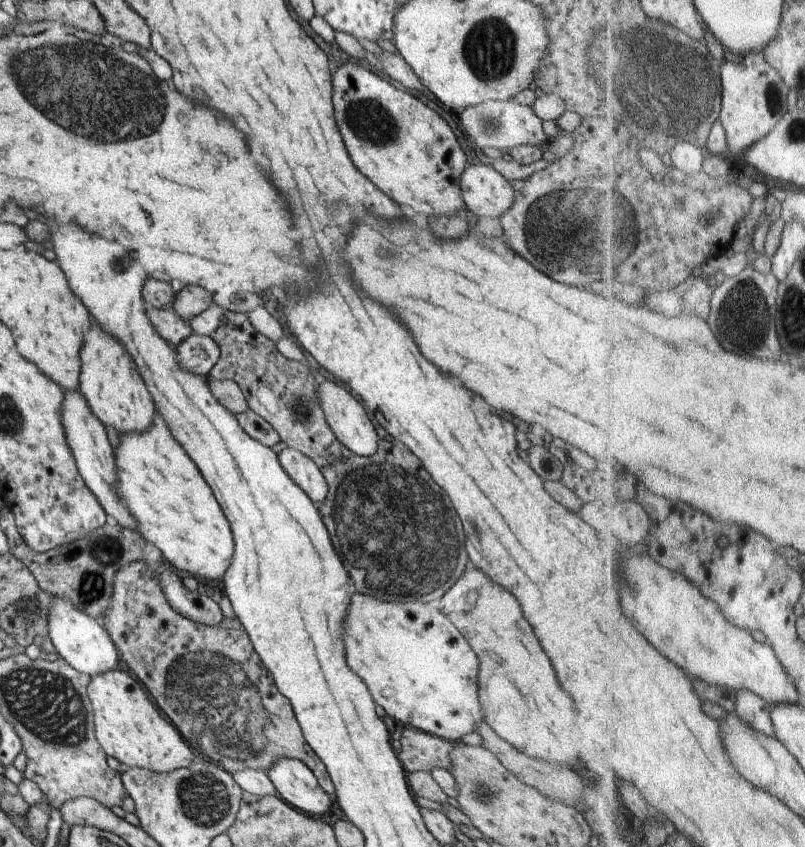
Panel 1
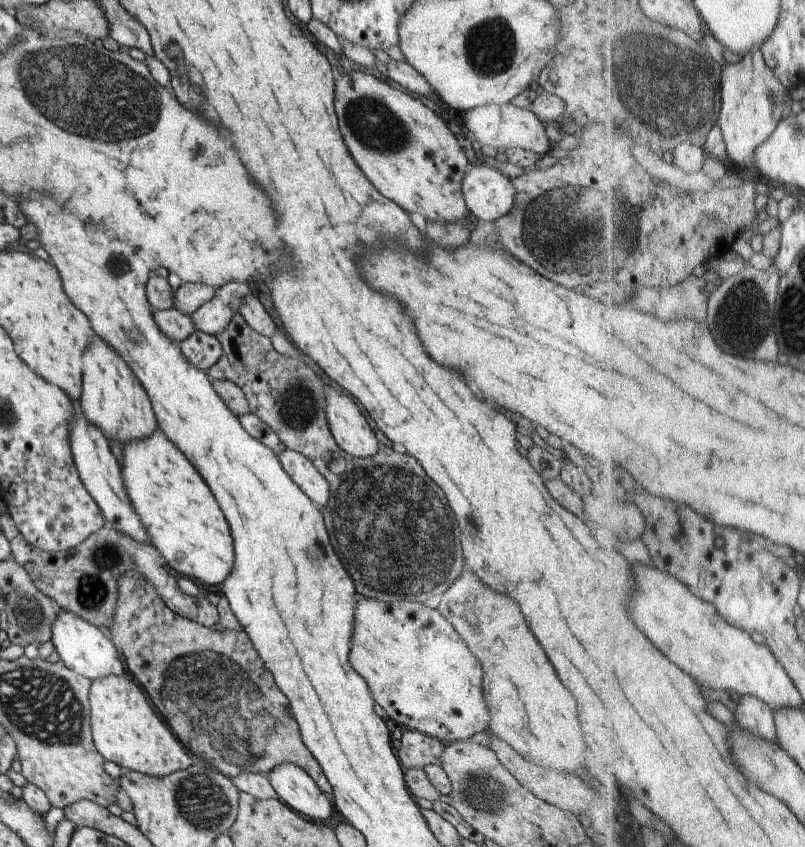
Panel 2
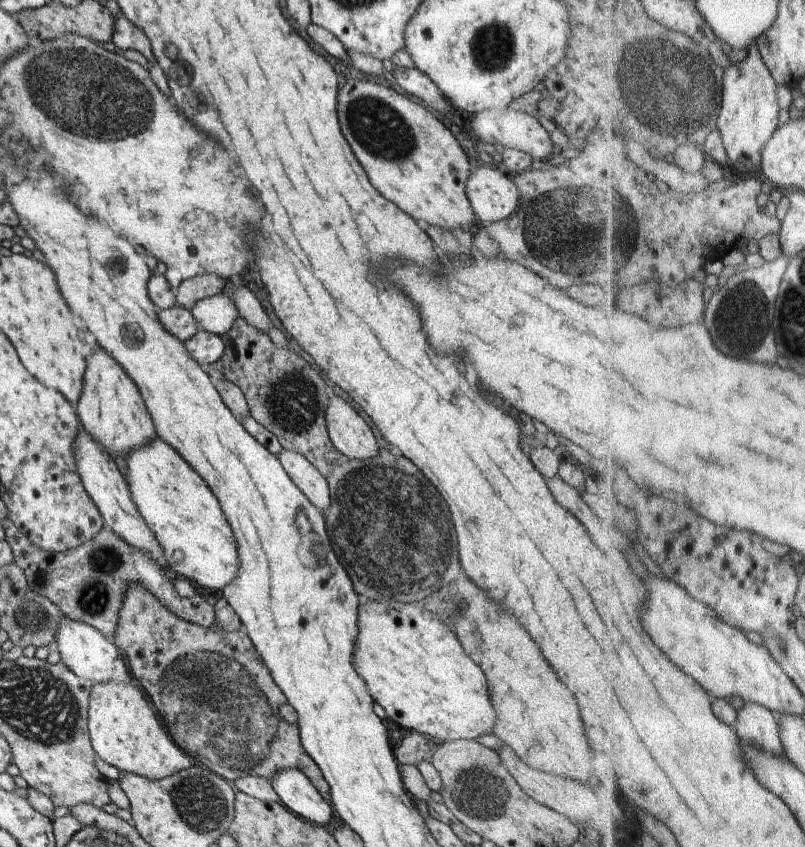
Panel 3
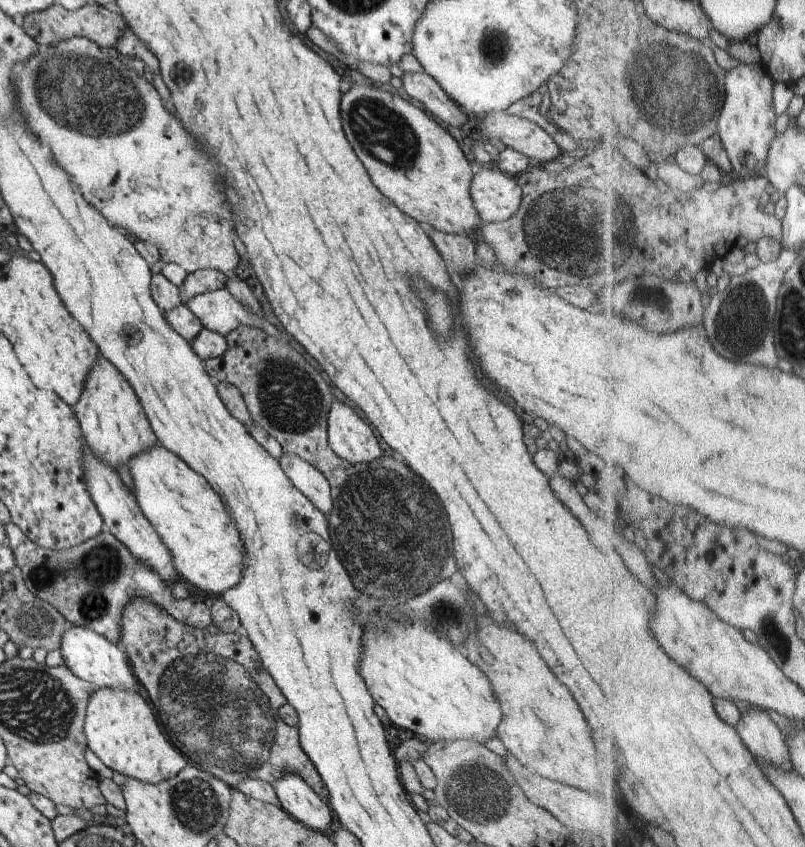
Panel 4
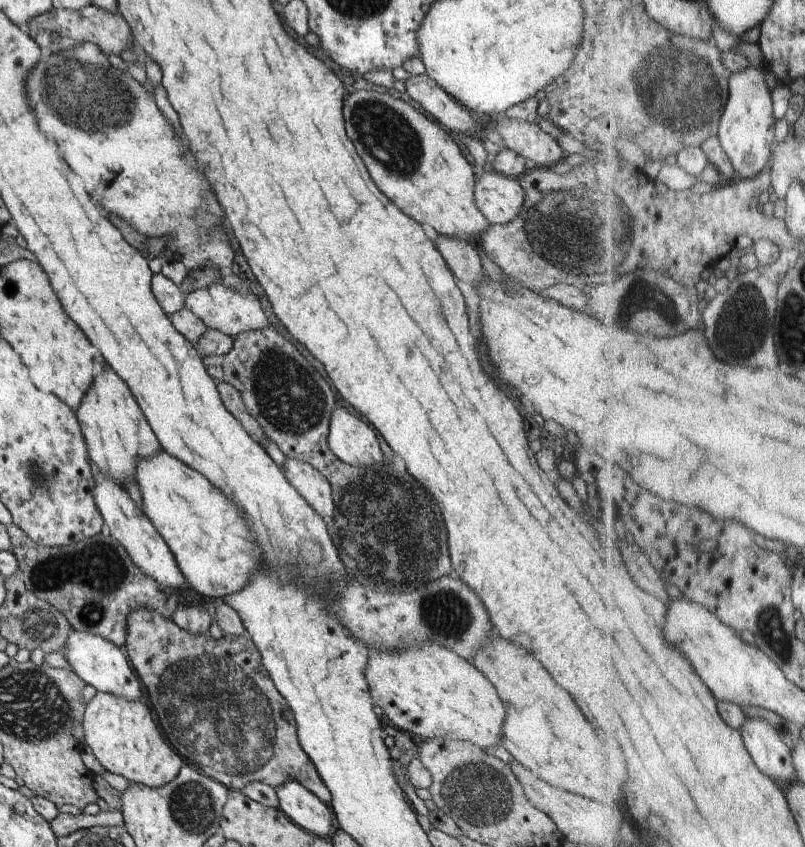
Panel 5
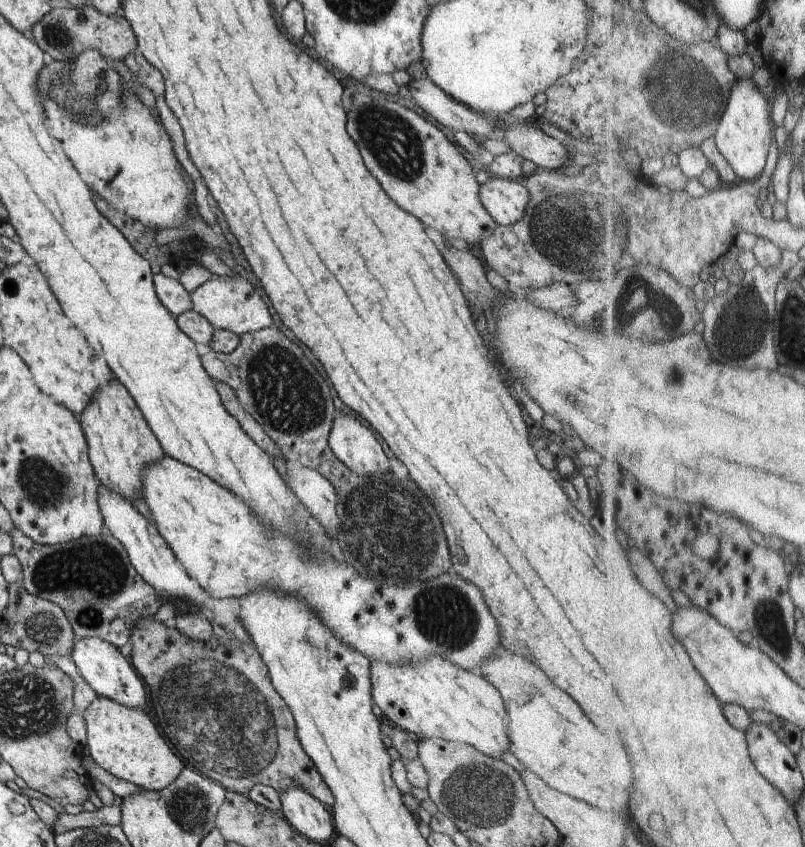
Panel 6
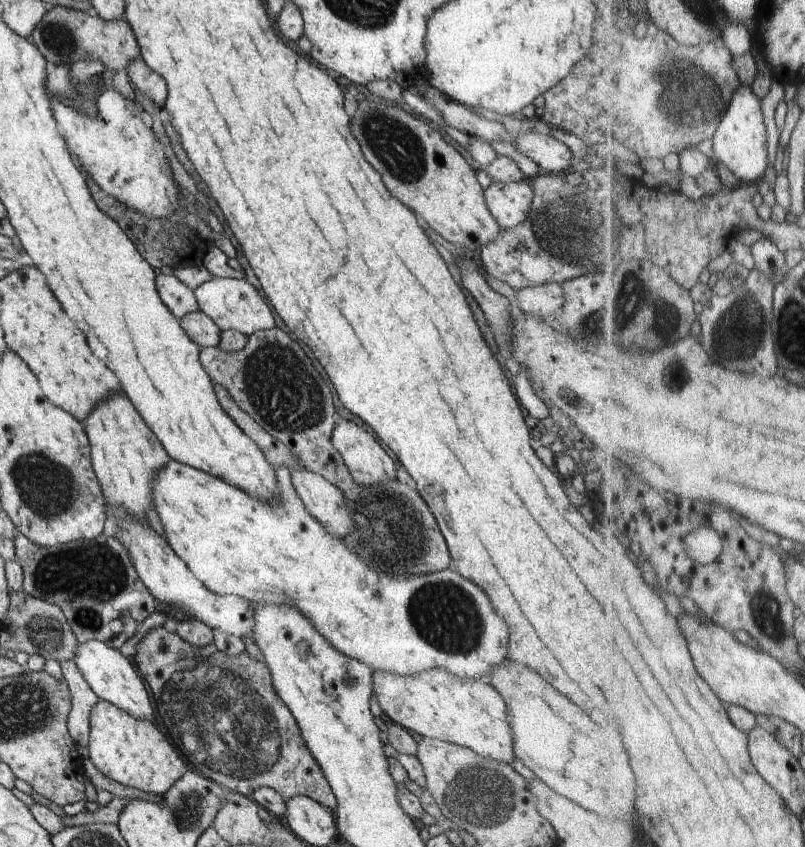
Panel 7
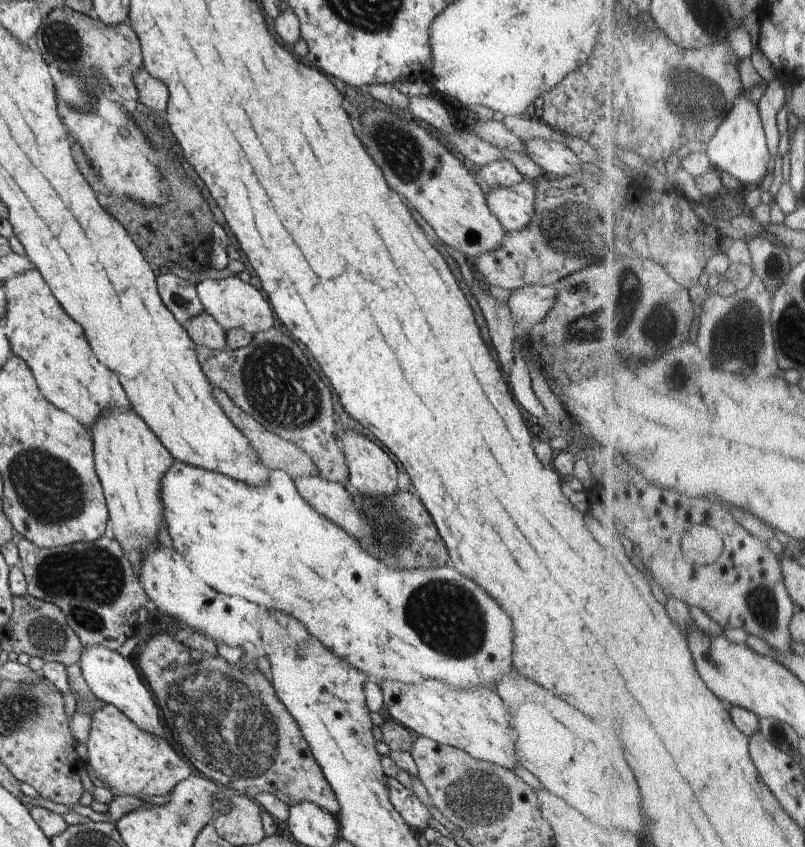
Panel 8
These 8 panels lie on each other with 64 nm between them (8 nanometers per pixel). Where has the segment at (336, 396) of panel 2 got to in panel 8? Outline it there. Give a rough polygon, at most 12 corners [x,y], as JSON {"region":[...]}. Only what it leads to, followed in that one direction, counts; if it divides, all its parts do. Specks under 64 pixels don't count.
{"region":[[354,430],[335,437],[350,484],[367,500],[396,492],[398,468]]}

